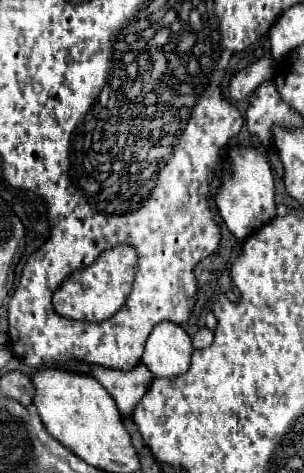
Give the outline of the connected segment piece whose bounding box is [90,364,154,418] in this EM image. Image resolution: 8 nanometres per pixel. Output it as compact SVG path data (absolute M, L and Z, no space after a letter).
M140 364L130 372L102 370L102 366L90 366L90 370L94 378L112 394L124 418L132 418L136 404L142 400L154 378L144 364Z

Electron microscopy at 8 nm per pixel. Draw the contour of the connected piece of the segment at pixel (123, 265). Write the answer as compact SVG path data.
M116 246L106 250L92 266L84 268L82 272L74 272L64 286L54 294L52 304L54 310L72 320L86 320L86 322L104 322L112 318L130 294L130 284L134 282L136 274L136 254L128 246Z

